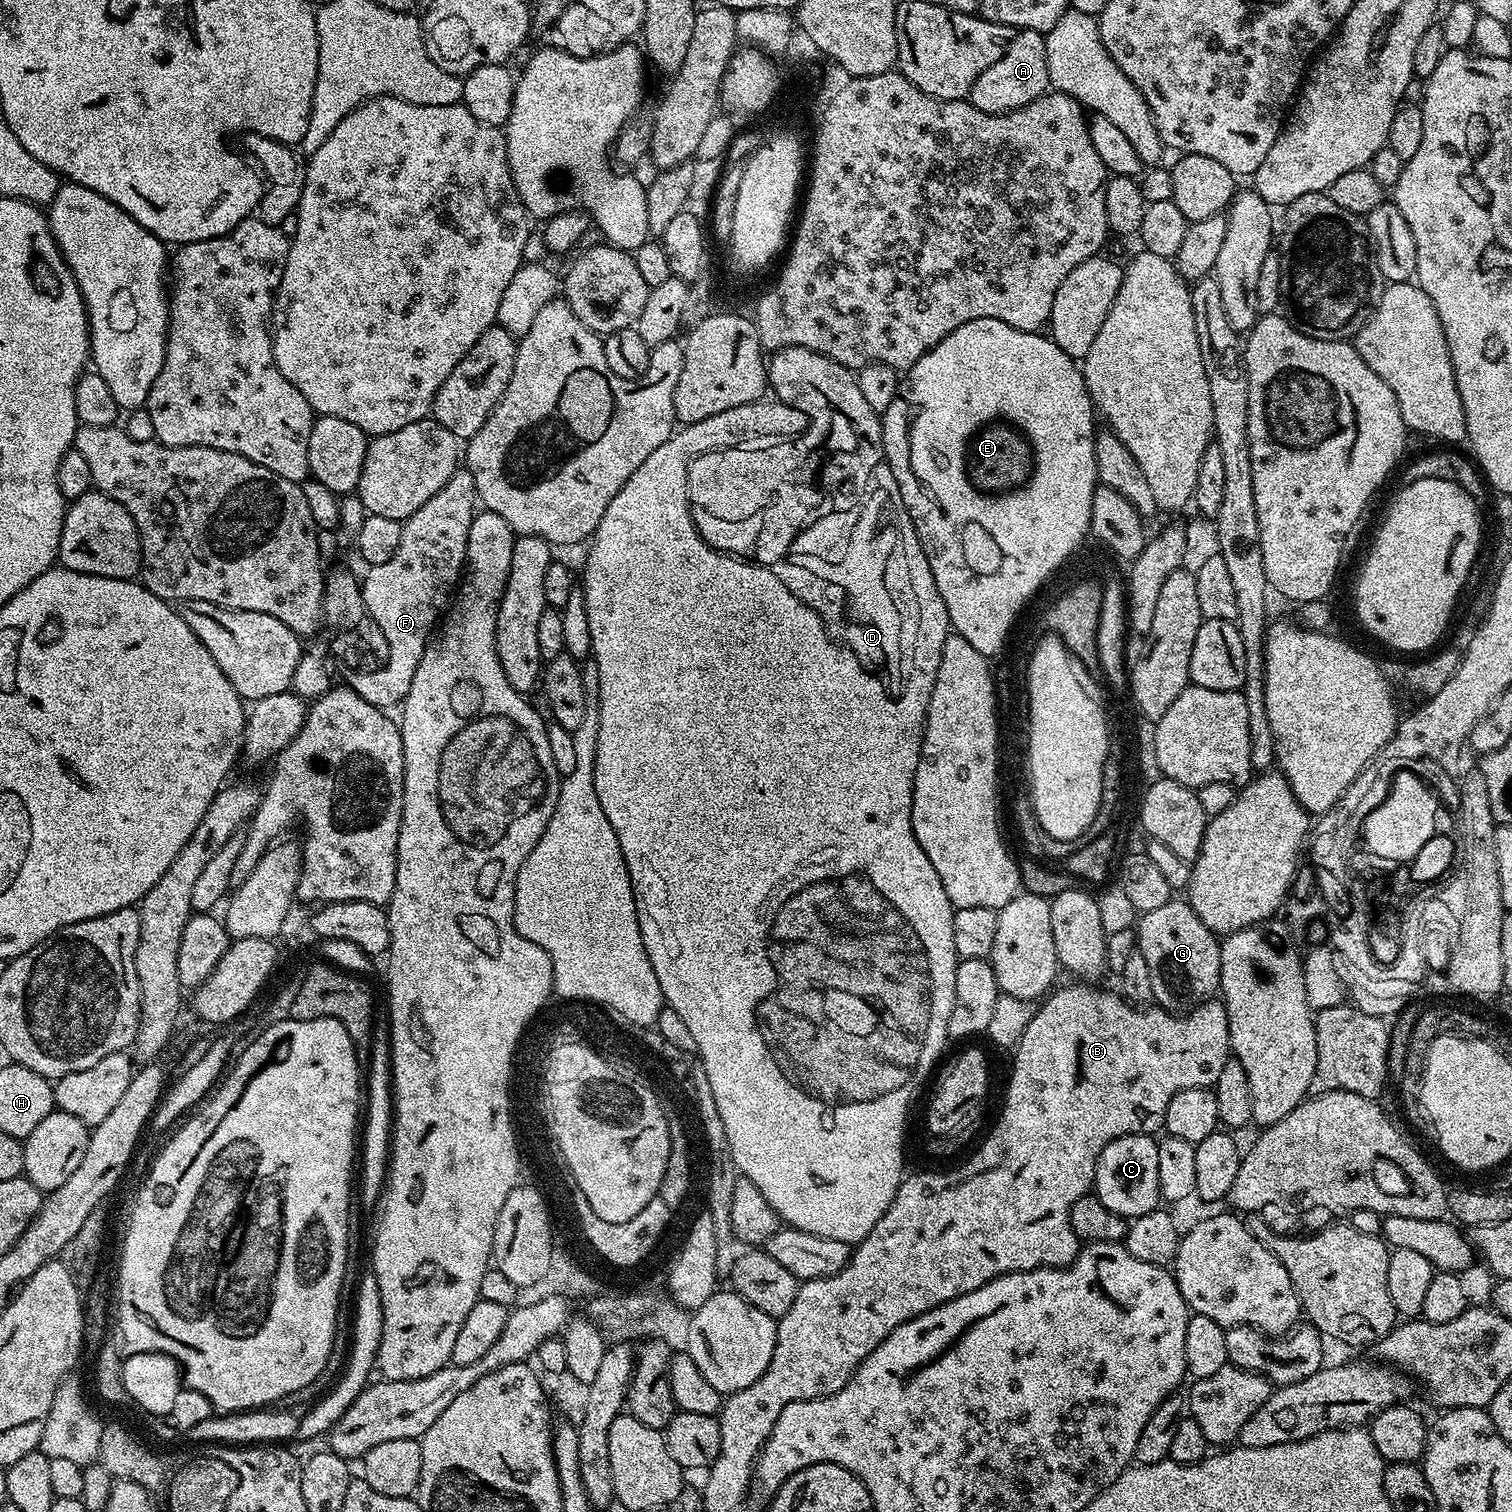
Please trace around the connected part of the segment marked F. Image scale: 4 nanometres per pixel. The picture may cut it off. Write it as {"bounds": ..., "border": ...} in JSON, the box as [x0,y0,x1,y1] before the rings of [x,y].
{"bounds":[350,466,478,710],"border":[[[467,466],[457,467],[456,472],[446,482],[446,486],[442,486],[442,490],[438,490],[438,494],[430,498],[430,502],[418,506],[418,510],[414,510],[414,514],[403,521],[402,542],[398,542],[398,550],[394,550],[394,554],[387,562],[371,565],[367,569],[368,573],[362,576],[364,611],[370,617],[371,623],[382,630],[382,635],[390,646],[390,658],[379,670],[356,674],[360,676],[350,680],[351,688],[359,696],[366,698],[370,706],[392,710],[395,704],[396,707],[403,705],[404,699],[410,694],[410,682],[414,682],[418,662],[422,662],[422,654],[433,639],[434,629],[442,613],[449,607],[454,589],[461,583],[468,558],[470,526],[477,511],[478,497],[474,486],[474,474]]]}

